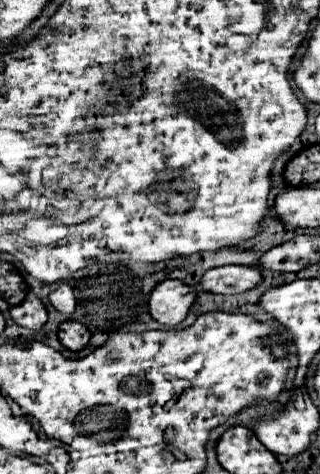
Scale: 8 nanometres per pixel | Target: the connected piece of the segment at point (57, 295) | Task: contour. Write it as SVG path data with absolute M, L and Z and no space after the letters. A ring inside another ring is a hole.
M61 282L61 284L49 294L49 300L51 300L51 304L53 304L59 312L63 312L63 314L71 314L73 308L75 308L73 290L71 290L65 282Z

